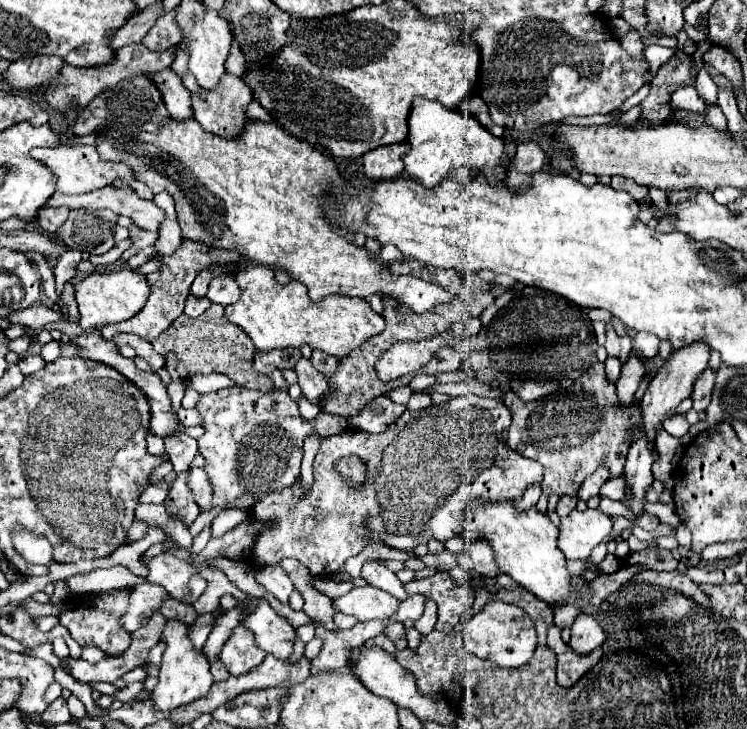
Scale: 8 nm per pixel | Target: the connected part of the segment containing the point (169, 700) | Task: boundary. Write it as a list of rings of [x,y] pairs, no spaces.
[[[167,621],[163,627],[163,637],[161,641],[165,643],[161,667],[159,667],[159,683],[153,689],[153,703],[159,709],[175,709],[185,703],[191,703],[205,693],[209,693],[209,687],[213,685],[213,675],[209,671],[209,661],[205,659],[203,651],[197,651],[189,639],[189,627],[183,625],[181,621]]]

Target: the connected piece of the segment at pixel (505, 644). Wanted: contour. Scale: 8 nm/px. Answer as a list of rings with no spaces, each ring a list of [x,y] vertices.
[[[491,601],[481,613],[469,619],[463,631],[463,643],[465,643],[465,649],[477,655],[479,659],[489,659],[501,667],[521,667],[525,665],[525,661],[533,657],[537,635],[535,635],[533,621],[523,609],[501,601]]]

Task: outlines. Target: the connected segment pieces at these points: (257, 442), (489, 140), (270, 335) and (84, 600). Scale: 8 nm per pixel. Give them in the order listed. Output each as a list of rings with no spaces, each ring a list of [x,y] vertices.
[[[233,387],[233,389],[221,389],[217,393],[201,395],[195,409],[201,413],[201,427],[205,433],[197,439],[199,453],[205,457],[205,473],[209,477],[209,483],[213,487],[213,501],[211,507],[223,507],[223,509],[241,509],[245,513],[253,513],[253,507],[269,493],[269,491],[281,491],[285,487],[291,487],[299,477],[299,465],[303,457],[303,441],[307,435],[319,433],[319,437],[329,437],[343,433],[347,429],[347,421],[337,415],[325,415],[319,413],[313,421],[305,421],[299,415],[297,403],[289,397],[287,389],[273,389],[269,393],[245,389],[245,387]]]
[[[415,97],[409,113],[409,153],[401,159],[405,163],[405,175],[421,181],[425,187],[435,187],[441,179],[447,177],[453,167],[473,167],[483,169],[489,161],[497,165],[503,157],[503,139],[491,135],[481,123],[459,109],[443,107],[441,103]]]
[[[263,265],[241,267],[235,279],[241,289],[241,297],[237,303],[225,307],[225,317],[229,317],[229,321],[239,325],[253,339],[257,351],[301,347],[303,343],[309,343],[331,357],[345,357],[345,353],[351,353],[369,337],[385,329],[383,317],[375,313],[367,301],[345,295],[329,295],[325,301],[315,303],[309,299],[307,289],[299,281],[279,285],[273,269]]]
[[[115,589],[109,597],[99,599],[95,605],[91,605],[91,601],[89,601],[91,597],[81,597],[79,601],[75,601],[71,605],[69,611],[65,611],[61,615],[61,625],[65,625],[69,629],[71,637],[79,645],[95,645],[109,655],[117,655],[123,649],[127,649],[127,645],[129,645],[129,633],[125,629],[121,629],[119,621],[117,621],[117,617],[121,617],[129,607],[129,595],[131,595],[131,589]]]

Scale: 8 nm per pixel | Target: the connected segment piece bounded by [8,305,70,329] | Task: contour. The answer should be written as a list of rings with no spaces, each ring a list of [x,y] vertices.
[[[31,306],[21,311],[16,311],[8,316],[12,324],[26,325],[32,329],[40,329],[47,323],[57,321],[69,321],[69,317],[63,313],[56,313],[44,306]]]

